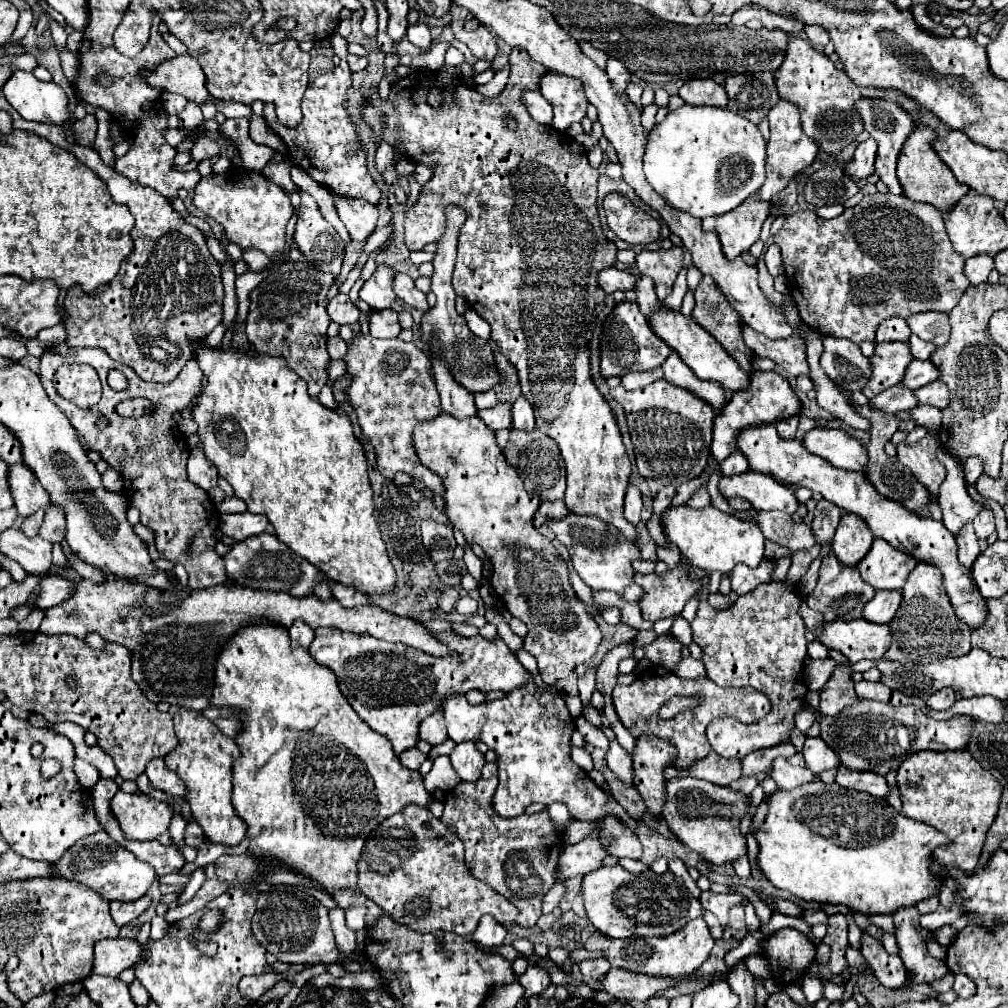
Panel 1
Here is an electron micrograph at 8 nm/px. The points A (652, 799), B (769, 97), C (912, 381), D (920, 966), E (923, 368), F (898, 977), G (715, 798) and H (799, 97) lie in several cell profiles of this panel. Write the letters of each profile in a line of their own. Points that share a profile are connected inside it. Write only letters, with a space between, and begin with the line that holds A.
A
B
C E
D
F
G
H

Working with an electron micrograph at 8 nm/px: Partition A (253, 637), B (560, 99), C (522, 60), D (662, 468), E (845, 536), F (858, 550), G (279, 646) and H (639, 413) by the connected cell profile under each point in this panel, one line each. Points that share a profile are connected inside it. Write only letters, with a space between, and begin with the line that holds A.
A G
B
C
D H
E F

